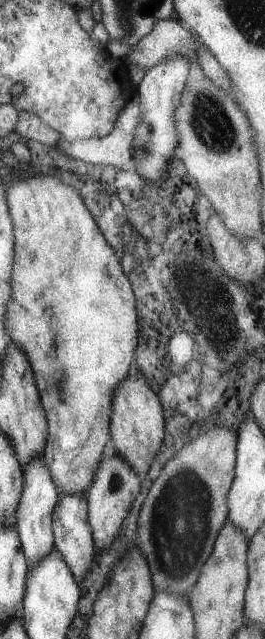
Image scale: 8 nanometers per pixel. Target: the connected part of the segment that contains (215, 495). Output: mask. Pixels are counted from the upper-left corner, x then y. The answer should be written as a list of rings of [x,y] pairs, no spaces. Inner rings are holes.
[[[213,428],[205,436],[197,436],[185,444],[171,460],[166,462],[161,474],[151,483],[149,493],[140,510],[137,525],[138,548],[146,558],[152,574],[155,591],[188,593],[199,579],[205,562],[213,551],[217,536],[227,521],[227,496],[235,478],[238,436],[227,428]]]

